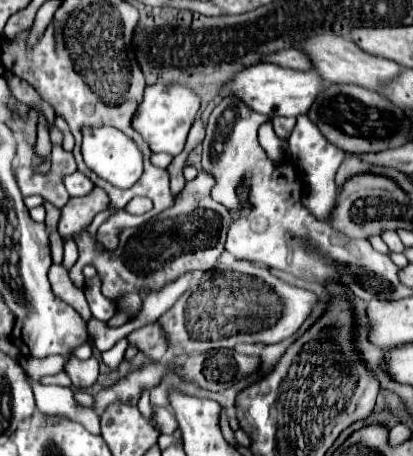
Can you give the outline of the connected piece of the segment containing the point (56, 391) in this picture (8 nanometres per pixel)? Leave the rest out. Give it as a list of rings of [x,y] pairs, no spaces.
[[[29,378],[35,394],[37,408],[45,414],[65,414],[71,420],[81,422],[91,434],[99,434],[99,416],[85,406],[79,406],[73,398],[71,388],[61,388],[61,386],[43,386],[41,382],[33,382]]]

